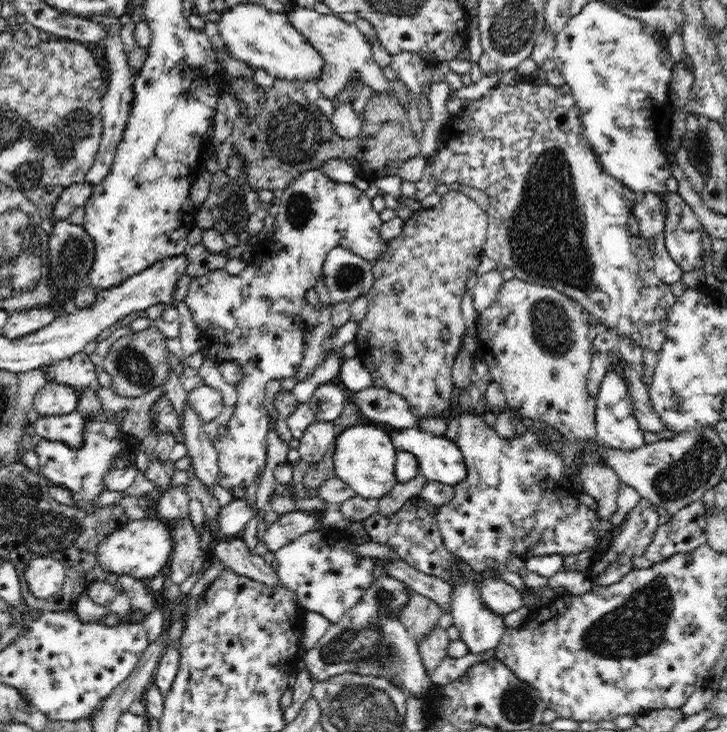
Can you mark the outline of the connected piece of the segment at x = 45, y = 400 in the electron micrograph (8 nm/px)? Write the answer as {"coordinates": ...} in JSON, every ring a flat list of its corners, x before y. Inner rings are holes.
{"coordinates":[[58,382,45,384,44,388,36,393,33,409,39,416,62,416,75,410,77,394,74,387,58,384]]}

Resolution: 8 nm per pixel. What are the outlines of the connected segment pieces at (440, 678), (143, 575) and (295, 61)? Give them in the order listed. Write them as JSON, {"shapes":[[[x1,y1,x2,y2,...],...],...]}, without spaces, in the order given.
{"shapes":[[[489,650,484,654,467,653,460,658,448,658,448,656,446,656,446,658,438,664,436,672,434,672,432,677,430,677,430,682,433,687,447,686,448,684,458,680,458,678,464,676,472,665,488,660,492,657,494,657,493,650]],[[158,517,152,519,144,518,128,522,122,530,119,530,119,532,114,532,111,536,106,536,103,542,99,545,98,560,107,573,148,581,160,574,164,566,169,566,173,548,172,526,164,520,160,520]],[[236,4,221,13,219,31,228,52,252,69,262,69,270,76,284,81,299,81,302,84,317,82,325,70,324,58,294,28,285,14,269,11,257,4]]]}

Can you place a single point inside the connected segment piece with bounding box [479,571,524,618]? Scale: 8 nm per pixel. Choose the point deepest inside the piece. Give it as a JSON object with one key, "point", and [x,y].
{"point":[501,599]}

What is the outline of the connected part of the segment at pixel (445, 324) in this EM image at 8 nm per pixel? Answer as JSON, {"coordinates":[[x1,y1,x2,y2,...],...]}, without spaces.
{"coordinates":[[450,190,443,196,440,196,440,203,437,206,430,209,420,208,413,210,411,217,403,222,400,234,387,241,384,258,380,258,380,260,372,265,373,283,365,294,367,298,367,313,364,315,363,319,360,319,360,322,357,322,358,329,354,339,355,345,357,346,357,357,362,359,364,366,370,370,374,379,376,379,375,386,387,388,403,396,408,401,410,409,412,409,412,412,417,418,422,416,442,416,442,414,450,408,452,397,457,395,457,389,451,375,451,366,453,358,458,355,464,343,463,334,465,328,460,304,462,304,462,297,465,294,466,281,470,276,474,276,474,270,476,271,480,259,483,256,483,244,487,236,487,217,487,212,484,213,474,200,470,200,470,198,462,194,460,190]]}

